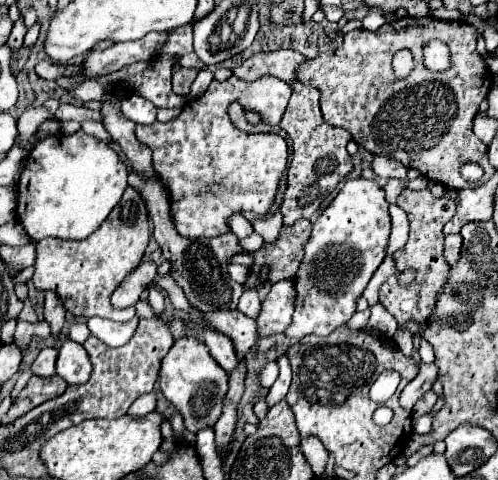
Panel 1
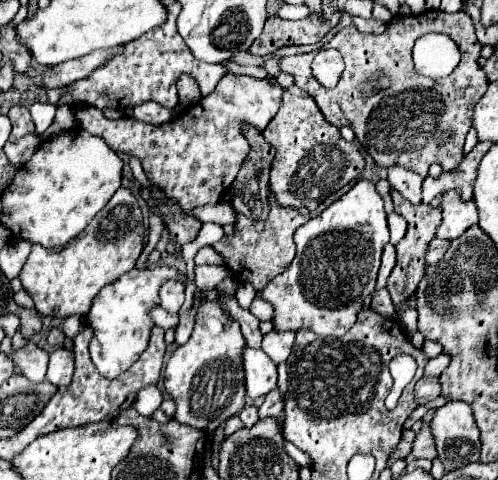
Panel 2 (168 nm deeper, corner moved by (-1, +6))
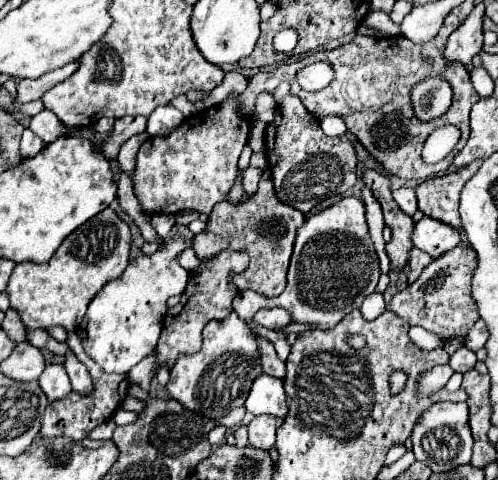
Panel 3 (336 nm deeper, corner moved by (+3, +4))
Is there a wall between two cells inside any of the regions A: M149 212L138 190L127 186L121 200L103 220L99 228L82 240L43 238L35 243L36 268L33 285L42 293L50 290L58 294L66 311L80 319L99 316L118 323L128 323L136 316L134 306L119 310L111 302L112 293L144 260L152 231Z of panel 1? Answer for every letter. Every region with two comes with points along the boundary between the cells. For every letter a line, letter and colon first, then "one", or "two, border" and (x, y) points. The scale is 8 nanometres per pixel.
A: one

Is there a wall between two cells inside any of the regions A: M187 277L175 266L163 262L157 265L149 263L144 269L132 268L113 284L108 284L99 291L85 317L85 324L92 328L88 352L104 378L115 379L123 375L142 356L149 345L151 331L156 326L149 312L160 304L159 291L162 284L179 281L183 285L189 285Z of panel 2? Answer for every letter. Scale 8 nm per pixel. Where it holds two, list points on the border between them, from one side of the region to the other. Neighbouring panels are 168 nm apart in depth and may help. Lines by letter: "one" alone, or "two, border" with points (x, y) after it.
A: one

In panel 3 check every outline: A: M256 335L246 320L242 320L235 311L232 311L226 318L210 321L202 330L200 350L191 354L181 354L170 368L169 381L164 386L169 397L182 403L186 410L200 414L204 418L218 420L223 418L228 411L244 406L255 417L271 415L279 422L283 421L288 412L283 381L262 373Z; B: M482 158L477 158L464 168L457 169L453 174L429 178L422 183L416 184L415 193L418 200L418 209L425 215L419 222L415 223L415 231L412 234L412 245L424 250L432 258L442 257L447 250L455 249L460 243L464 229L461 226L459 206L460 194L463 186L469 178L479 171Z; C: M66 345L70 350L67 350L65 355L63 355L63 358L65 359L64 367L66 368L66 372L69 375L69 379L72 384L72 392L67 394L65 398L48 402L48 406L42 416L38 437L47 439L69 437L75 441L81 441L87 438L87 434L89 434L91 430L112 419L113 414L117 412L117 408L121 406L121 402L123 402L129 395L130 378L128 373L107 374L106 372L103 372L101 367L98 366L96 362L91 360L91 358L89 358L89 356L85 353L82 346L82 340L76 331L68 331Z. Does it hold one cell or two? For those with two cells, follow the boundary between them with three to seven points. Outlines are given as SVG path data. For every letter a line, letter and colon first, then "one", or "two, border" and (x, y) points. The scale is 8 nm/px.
A: two, border (261, 373), (252, 382), (244, 405)
B: two, border (425, 216), (434, 217), (450, 225), (460, 226)
C: two, border (70, 348), (88, 371), (92, 382), (89, 392), (81, 394), (72, 390)

